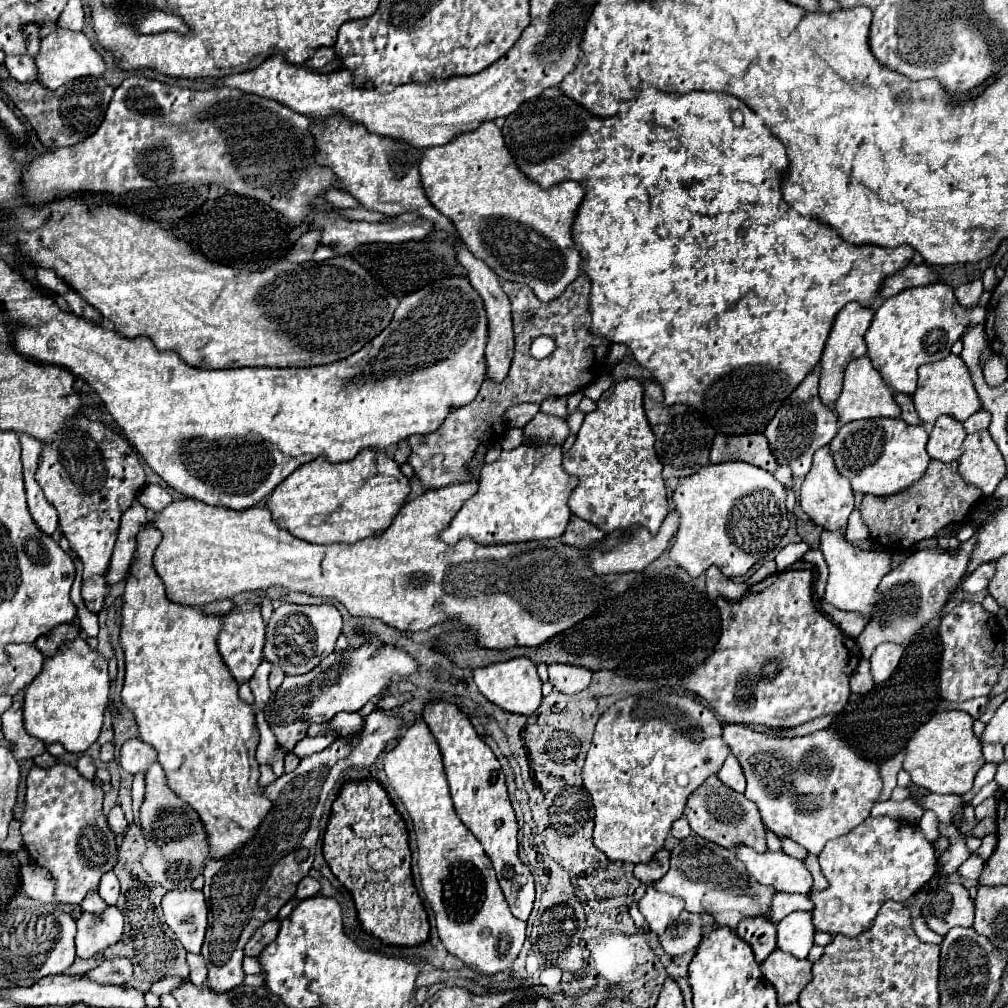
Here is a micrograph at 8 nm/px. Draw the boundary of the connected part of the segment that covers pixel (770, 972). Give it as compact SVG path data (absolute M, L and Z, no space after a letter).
M775 948L765 962L759 964L763 976L775 986L779 1004L797 1002L799 992L811 980L811 962L799 960L779 948Z

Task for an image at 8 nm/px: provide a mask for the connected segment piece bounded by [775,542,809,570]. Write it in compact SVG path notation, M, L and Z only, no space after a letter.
M805 542L785 546L785 548L783 548L783 550L777 554L777 558L775 558L777 568L779 568L779 570L789 568L789 566L791 566L791 564L795 564L797 560L801 560L801 556L803 556L807 550L809 550L809 546L807 546Z

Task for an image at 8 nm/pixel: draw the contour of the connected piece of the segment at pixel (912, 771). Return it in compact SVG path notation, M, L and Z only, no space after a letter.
M947 710L947 712L935 714L927 724L923 724L913 734L913 738L907 744L903 770L911 776L911 782L915 786L925 788L929 792L935 792L935 794L965 794L965 792L971 790L973 778L983 764L985 764L985 760L981 756L981 742L973 734L973 718L967 712L961 712L961 710Z

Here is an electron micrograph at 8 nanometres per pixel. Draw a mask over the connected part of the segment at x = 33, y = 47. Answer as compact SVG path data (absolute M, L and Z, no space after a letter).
M35 24L27 26L27 48L29 48L29 54L35 58L37 52L39 52L39 36L37 36L37 26Z

